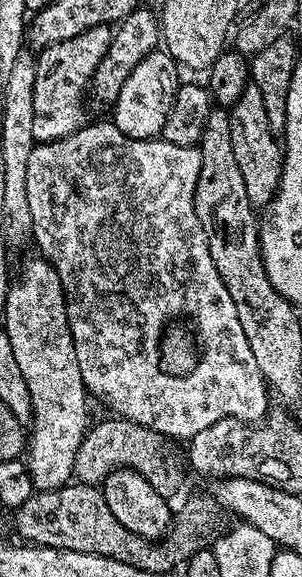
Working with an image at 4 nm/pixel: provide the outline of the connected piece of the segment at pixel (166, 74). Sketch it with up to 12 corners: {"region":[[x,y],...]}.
{"region":[[150,52],[113,105],[121,134],[154,140],[181,83],[180,65]]}

